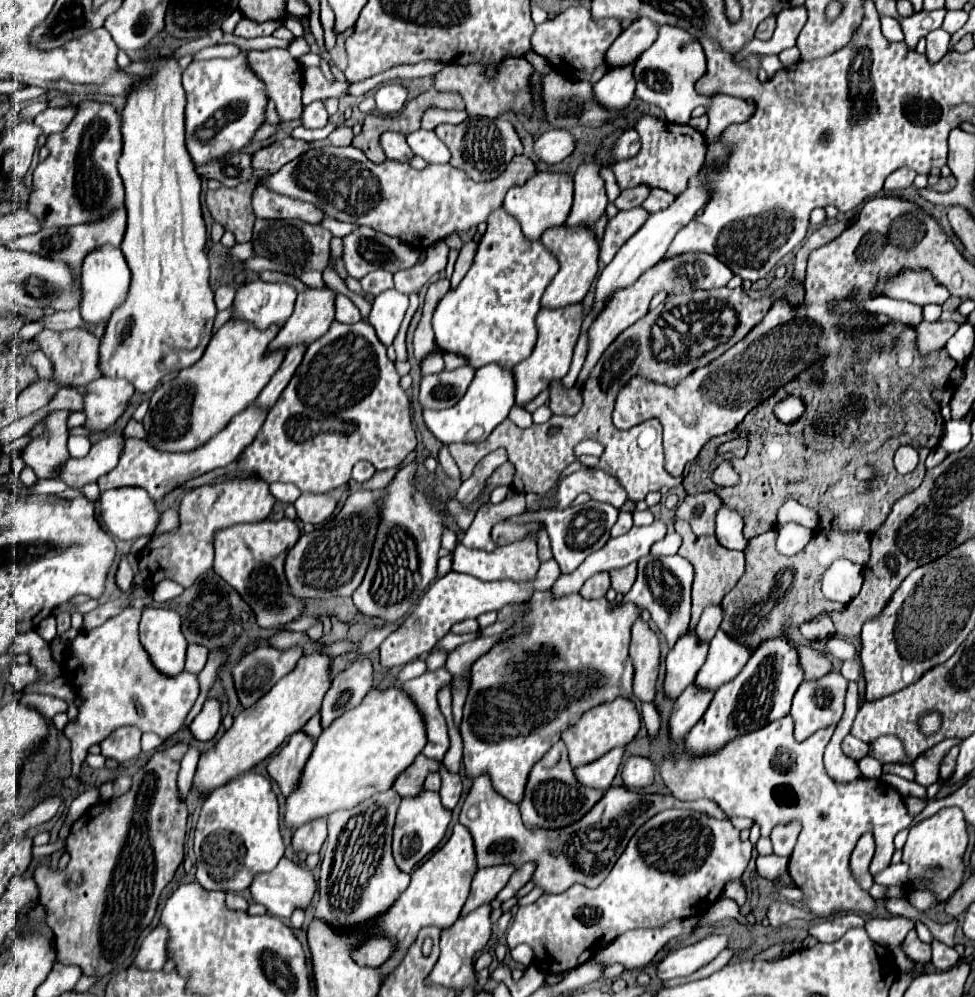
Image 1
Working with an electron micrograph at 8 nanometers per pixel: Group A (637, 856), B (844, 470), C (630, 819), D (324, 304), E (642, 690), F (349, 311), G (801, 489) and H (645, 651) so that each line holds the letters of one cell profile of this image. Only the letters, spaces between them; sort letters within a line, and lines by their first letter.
A
B G
C
D
E H
F

